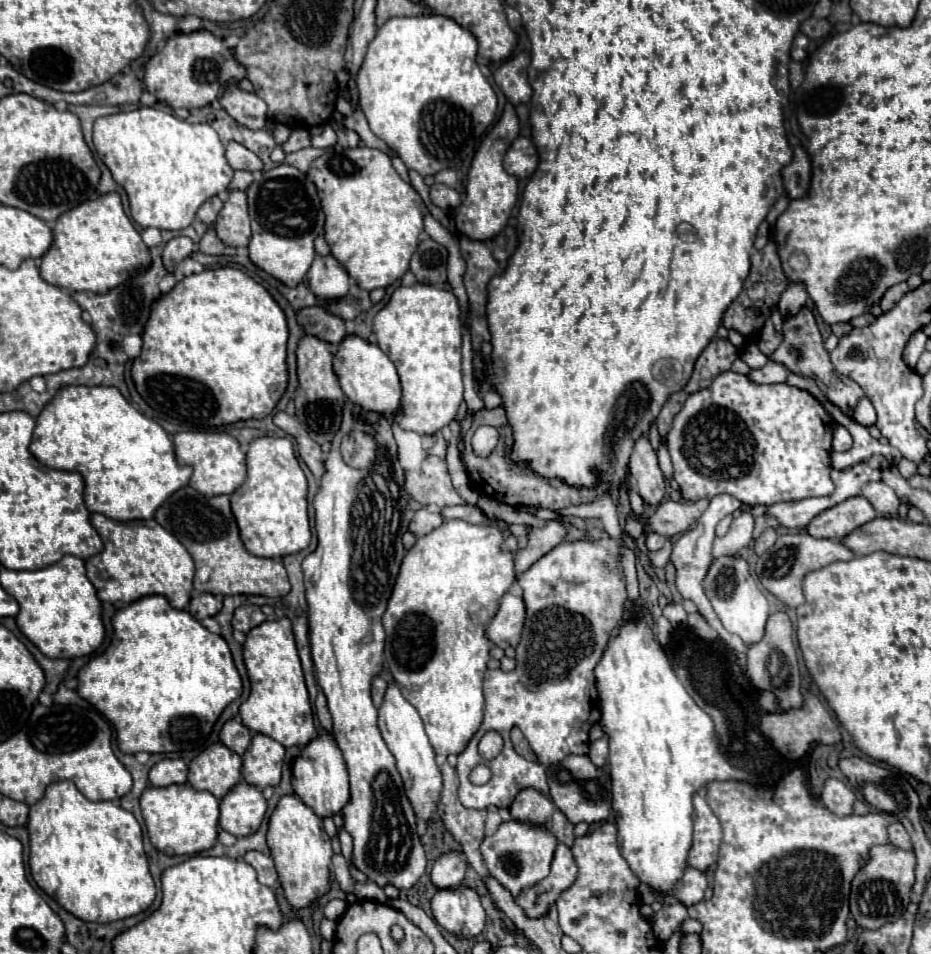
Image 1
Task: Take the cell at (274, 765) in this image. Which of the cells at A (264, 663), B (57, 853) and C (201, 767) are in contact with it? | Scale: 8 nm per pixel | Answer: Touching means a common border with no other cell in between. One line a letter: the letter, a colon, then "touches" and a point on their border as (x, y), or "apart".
A: touches (271, 738)
B: apart
C: touches (241, 768)

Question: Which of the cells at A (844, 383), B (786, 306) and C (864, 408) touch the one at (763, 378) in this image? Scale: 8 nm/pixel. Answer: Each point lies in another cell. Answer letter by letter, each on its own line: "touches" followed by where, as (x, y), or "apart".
A: touches (780, 363)
B: apart
C: apart

